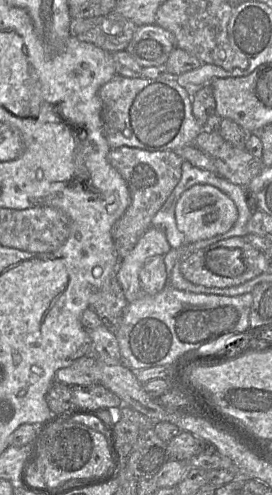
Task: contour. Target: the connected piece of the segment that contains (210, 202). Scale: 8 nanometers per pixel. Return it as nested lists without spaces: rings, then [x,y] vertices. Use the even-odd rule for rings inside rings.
[[[196,184],[182,193],[175,207],[177,228],[185,236],[186,243],[208,239],[229,231],[238,218],[232,199],[218,188],[208,184]]]

